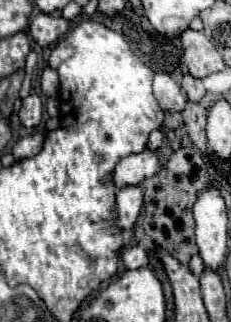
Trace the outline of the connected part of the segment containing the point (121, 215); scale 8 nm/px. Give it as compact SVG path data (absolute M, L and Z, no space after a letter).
M124 187L116 193L116 219L114 219L114 225L118 225L118 229L126 231L126 229L132 229L138 215L140 215L140 209L142 209L142 191L140 187Z

